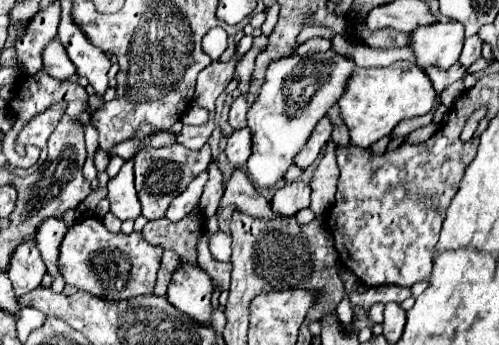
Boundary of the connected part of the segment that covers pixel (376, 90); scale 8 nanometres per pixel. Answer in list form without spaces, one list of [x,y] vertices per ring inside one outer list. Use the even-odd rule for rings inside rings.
[[[396,62],[388,68],[356,66],[348,78],[344,94],[338,98],[340,116],[348,126],[350,142],[360,148],[370,148],[376,140],[388,136],[394,126],[406,118],[424,116],[436,102],[436,92],[428,76],[414,64]]]

